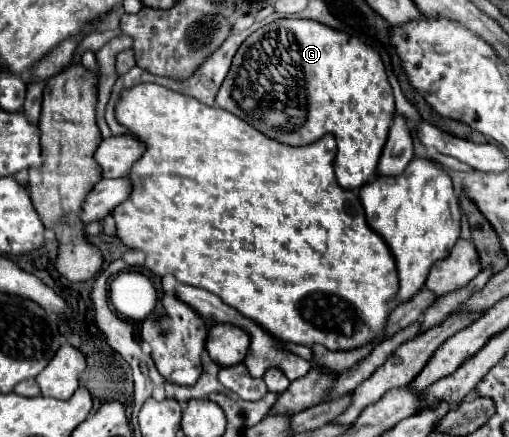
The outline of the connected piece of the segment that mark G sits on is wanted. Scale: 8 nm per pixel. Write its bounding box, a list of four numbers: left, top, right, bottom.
[218,19,394,189]

